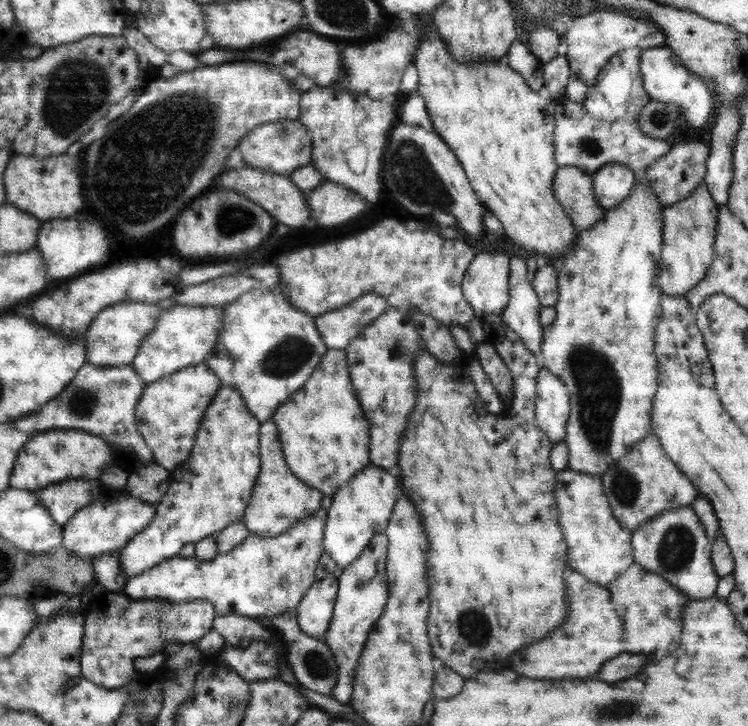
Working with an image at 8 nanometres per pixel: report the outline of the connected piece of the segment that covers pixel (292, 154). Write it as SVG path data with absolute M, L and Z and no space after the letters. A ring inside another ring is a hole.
M285 119L254 127L242 137L237 149L240 150L242 160L248 167L279 175L288 176L297 168L312 162L312 140L305 126L300 122L286 122Z

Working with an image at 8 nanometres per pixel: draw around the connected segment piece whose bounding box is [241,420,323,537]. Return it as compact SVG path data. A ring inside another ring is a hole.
M274 420L259 426L260 472L241 522L252 535L275 537L321 508L323 494L298 480L286 464Z

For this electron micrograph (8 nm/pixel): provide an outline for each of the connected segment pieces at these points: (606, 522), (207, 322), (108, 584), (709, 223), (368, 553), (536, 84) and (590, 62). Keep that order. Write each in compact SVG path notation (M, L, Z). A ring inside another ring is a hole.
M570 467L556 471L554 498L558 522L567 547L567 564L590 582L610 587L634 563L631 532L622 528L604 494L599 475L576 472Z
M175 305L164 309L156 319L154 329L144 337L136 357L130 364L134 372L150 384L162 376L172 374L188 365L204 363L212 356L213 349L222 331L222 310L213 307L188 307Z
M120 549L108 551L91 560L95 579L106 591L122 591L126 585L126 575L120 563Z
M705 181L677 203L662 208L662 246L659 266L659 288L667 296L683 296L702 280L712 261L719 208Z
M384 533L372 536L370 543L363 548L362 554L342 569L337 579L338 592L334 604L334 612L330 626L326 631L324 642L332 652L332 658L338 666L338 678L332 698L340 704L350 703L352 699L352 683L358 666L358 661L364 645L368 640L369 631L380 618L388 600L388 580L386 580L386 559L389 540Z
M516 40L506 51L504 60L507 65L516 70L528 86L538 92L543 86L542 68L543 64L532 54L531 50L523 43Z
M603 9L587 15L575 15L570 27L564 31L563 50L569 62L570 76L566 86L566 98L582 103L589 88L596 84L597 76L611 56L626 49L640 47L662 48L666 44L666 33L658 25L652 24L648 17L636 17L626 9Z

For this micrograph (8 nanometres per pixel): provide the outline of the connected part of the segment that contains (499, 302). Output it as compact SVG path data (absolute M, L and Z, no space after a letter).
M477 249L461 288L463 298L479 319L484 320L488 314L502 314L509 302L509 256L505 253L497 254Z

